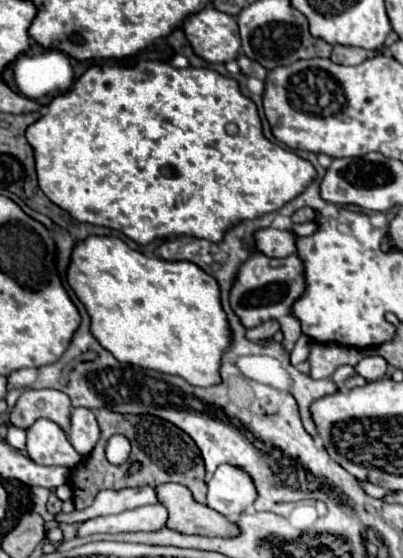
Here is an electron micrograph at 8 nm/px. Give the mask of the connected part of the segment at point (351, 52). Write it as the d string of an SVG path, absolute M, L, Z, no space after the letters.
M336 45L332 49L332 55L330 59L334 63L340 63L340 65L358 65L362 63L364 59L368 57L374 57L378 55L380 49L374 49L374 51L366 51L366 49L358 49L358 47L344 47L344 45Z

